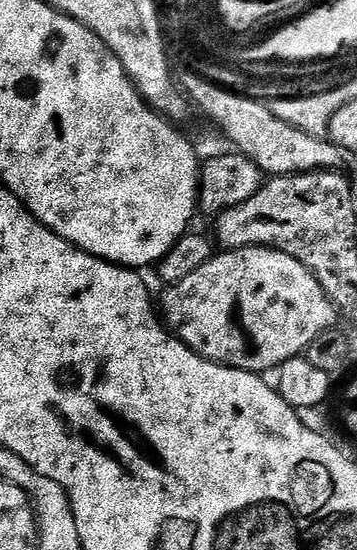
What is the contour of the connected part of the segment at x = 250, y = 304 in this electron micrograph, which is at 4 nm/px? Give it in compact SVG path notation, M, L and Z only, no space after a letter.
M251 245L249 249L230 249L217 252L206 263L202 263L202 267L198 267L198 271L194 271L194 275L186 275L186 279L182 279L176 285L167 286L163 291L165 292L164 298L161 301L159 298L158 301L163 320L166 322L167 328L179 337L188 348L193 349L197 355L204 357L207 361L217 361L220 365L229 365L232 369L245 369L248 373L257 375L264 375L267 369L268 372L275 370L276 366L281 365L286 359L301 356L319 333L331 329L337 324L338 310L324 294L324 289L318 283L316 276L312 274L312 270L307 269L302 263L298 263L298 259L277 249L266 249L263 245Z

